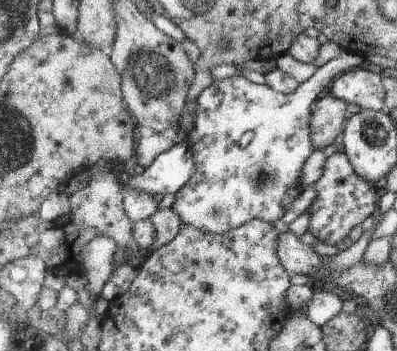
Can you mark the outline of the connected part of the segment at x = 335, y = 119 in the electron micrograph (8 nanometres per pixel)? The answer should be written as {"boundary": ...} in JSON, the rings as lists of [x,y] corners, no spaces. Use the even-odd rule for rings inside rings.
{"boundary":[[[330,90],[320,95],[313,104],[312,138],[314,151],[334,145],[336,137],[342,133],[346,119],[346,107],[342,99],[336,99]]]}

